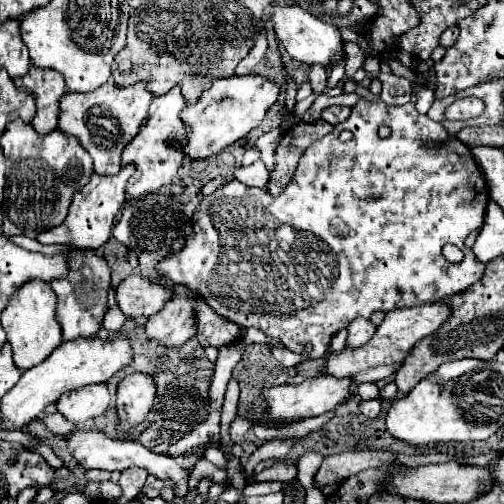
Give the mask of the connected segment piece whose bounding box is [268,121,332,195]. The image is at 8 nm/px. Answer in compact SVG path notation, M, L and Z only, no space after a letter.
M326 121L318 123L298 123L294 129L286 131L276 149L276 169L270 177L268 191L270 195L280 195L286 185L292 181L298 159L314 141L322 139L326 133L332 131L332 125Z

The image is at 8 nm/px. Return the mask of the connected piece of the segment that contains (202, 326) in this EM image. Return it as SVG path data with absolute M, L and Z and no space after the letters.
M202 299L196 303L198 315L198 341L202 347L230 347L242 339L242 329L228 319L218 317L214 309L210 309Z

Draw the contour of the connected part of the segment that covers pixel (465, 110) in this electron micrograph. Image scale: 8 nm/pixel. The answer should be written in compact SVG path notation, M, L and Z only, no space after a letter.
M466 97L454 101L446 109L446 119L474 119L484 113L484 103L476 97Z

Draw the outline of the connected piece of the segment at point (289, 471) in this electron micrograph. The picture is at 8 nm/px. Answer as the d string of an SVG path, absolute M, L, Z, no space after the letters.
M278 461L274 466L265 469L254 476L255 482L263 481L291 481L297 478L297 468L295 465L285 461Z

